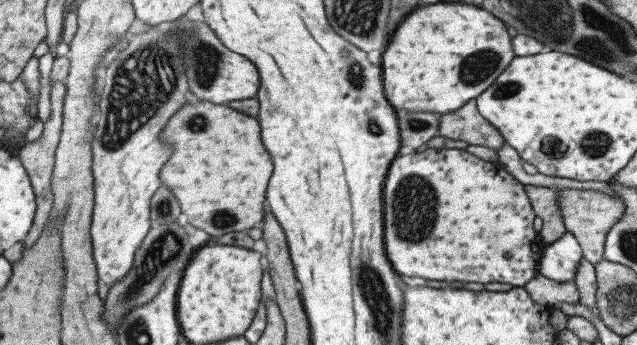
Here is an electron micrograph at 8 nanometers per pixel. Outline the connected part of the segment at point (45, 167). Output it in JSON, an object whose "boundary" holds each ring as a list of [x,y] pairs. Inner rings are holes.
{"boundary":[[[64,80],[53,81],[51,93],[51,115],[49,119],[44,123],[44,128],[39,139],[32,142],[27,142],[23,145],[17,156],[23,167],[27,170],[30,177],[31,185],[35,189],[35,197],[37,197],[37,213],[35,213],[35,221],[33,221],[33,227],[29,231],[29,235],[24,239],[24,248],[34,246],[34,243],[38,241],[43,228],[49,217],[52,215],[51,211],[54,209],[54,193],[52,190],[52,177],[55,167],[56,149],[62,132],[62,111],[64,108],[64,98],[66,95],[66,84]]]}

